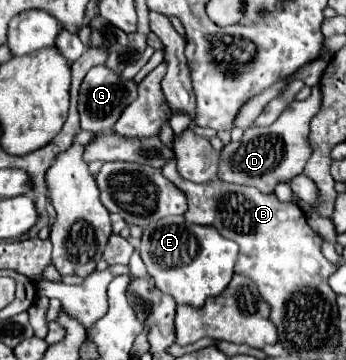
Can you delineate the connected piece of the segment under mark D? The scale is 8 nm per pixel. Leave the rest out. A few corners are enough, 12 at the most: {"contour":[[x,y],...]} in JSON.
{"contour":[[321,90],[219,154],[219,178],[269,194],[311,156]]}

